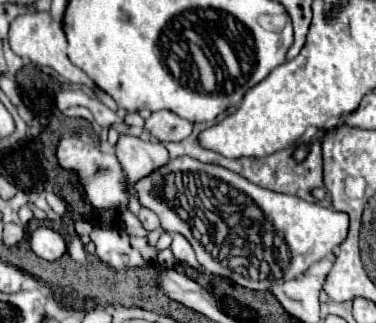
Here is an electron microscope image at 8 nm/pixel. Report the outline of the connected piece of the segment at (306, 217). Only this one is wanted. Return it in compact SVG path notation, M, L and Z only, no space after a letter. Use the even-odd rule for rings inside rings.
M189 156L171 160L135 188L141 206L159 216L163 230L179 232L191 242L199 264L209 274L231 278L249 290L269 290L279 280L301 276L309 266L331 254L349 232L349 216L345 212L265 190L227 168L203 164ZM213 190L223 190L225 208L213 206L217 202L215 196L211 196L213 202L207 208L201 204L201 198L205 200L205 194ZM251 234L257 234L257 254L241 246L241 240L249 242ZM285 246L289 256L285 256ZM253 264L257 264L257 278L249 274Z

